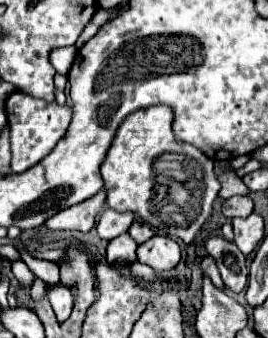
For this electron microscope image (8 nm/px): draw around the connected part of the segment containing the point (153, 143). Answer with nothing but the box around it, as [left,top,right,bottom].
[102,105,220,243]

